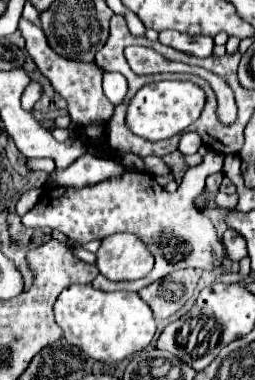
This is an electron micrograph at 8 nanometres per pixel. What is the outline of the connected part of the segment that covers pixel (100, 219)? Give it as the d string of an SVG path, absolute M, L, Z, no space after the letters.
M206 155L200 165L188 169L188 175L174 193L160 187L146 171L124 171L120 177L100 181L88 189L50 189L42 195L38 205L22 217L22 225L34 229L56 229L80 245L92 239L104 239L114 233L132 233L142 239L156 259L152 273L138 281L122 282L110 281L98 274L92 285L105 292L138 292L138 289L166 277L168 273L186 267L208 271L214 267L226 269L226 247L218 237L216 227L192 203L192 199L204 191L206 177L222 171L222 163L224 155Z

